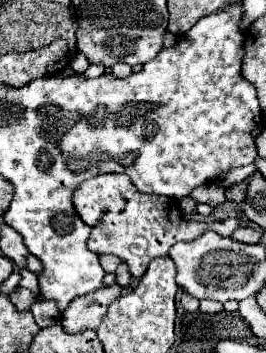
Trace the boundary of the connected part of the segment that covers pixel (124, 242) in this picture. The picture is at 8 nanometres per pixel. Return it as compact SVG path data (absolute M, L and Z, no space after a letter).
M102 174L90 178L78 186L72 196L76 212L92 228L88 248L94 254L114 254L130 266L132 278L140 278L152 258L168 256L168 250L176 242L190 242L208 230L230 234L236 228L236 220L226 222L194 222L186 220L174 198L158 198L158 194L142 194L126 178L126 174Z

